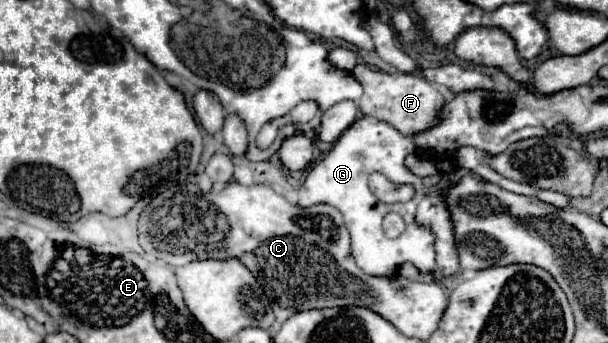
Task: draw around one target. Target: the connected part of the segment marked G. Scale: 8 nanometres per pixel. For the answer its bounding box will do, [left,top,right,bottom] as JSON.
[299,116,435,276]

